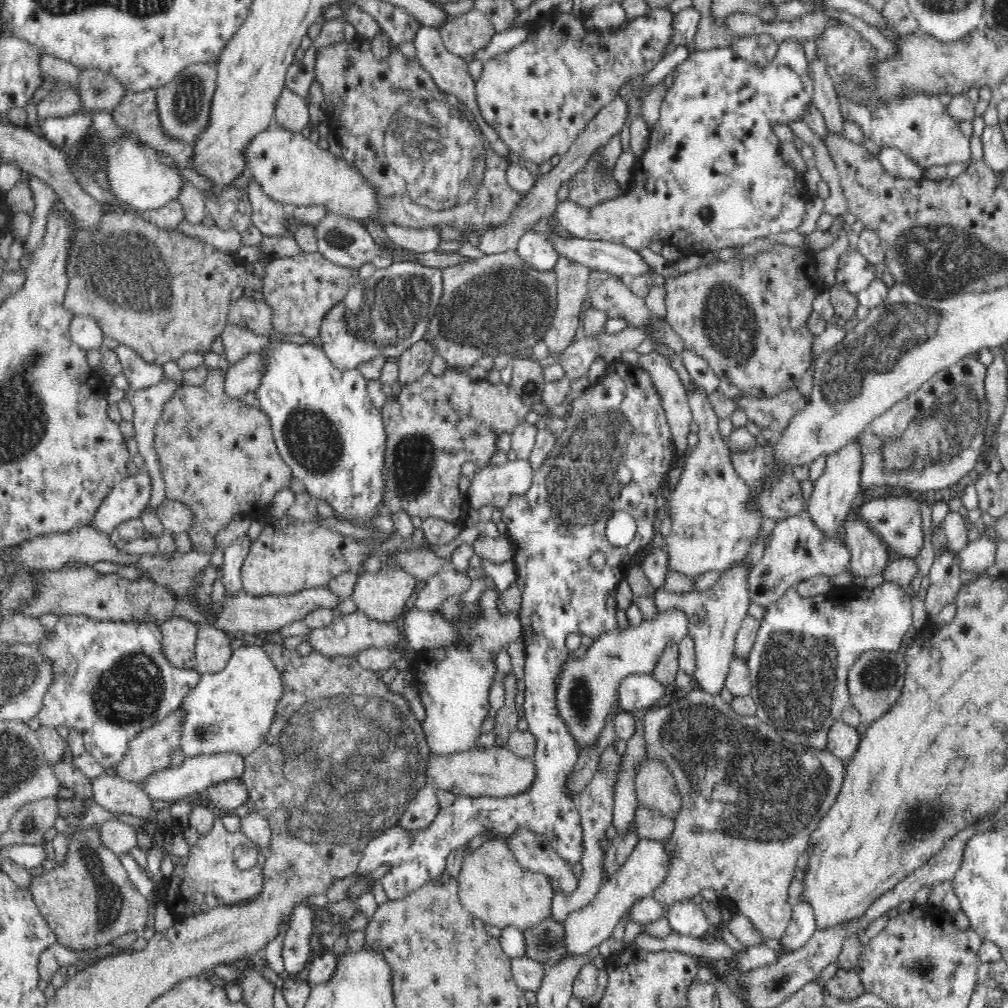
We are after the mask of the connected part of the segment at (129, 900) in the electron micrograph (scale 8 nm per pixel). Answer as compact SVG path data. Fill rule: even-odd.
M88 828L86 832L74 834L68 850L68 862L64 866L52 868L50 874L36 874L29 889L42 918L47 920L57 936L58 943L72 951L98 949L124 934L142 933L150 918L149 902L138 892L117 855L102 842L101 828L100 834L98 828Z

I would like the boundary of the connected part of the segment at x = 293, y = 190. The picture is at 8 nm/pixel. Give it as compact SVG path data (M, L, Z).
M271 123L266 132L258 133L252 142L245 146L245 161L245 174L251 180L256 181L270 198L281 202L288 208L323 204L330 208L330 212L334 212L331 216L344 214L344 216L348 216L348 219L360 220L360 222L370 222L374 218L376 194L366 184L367 180L356 167L350 166L343 157L335 157L330 151L320 148L308 137L304 137L301 132L294 133L280 124Z

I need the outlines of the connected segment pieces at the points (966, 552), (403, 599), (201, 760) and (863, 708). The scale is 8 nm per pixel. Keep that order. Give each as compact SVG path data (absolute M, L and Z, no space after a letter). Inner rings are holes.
M986 536L970 541L958 552L959 566L966 572L980 574L996 559L997 543Z
M396 566L383 567L375 574L372 572L361 572L357 578L351 599L354 601L356 607L358 607L357 611L362 611L368 618L372 618L378 622L398 621L405 614L408 599L410 596L417 594L420 584L421 582L414 578L412 574L408 574L408 572L405 572L401 568Z
M220 752L204 756L185 757L182 764L154 772L140 783L143 791L151 800L180 801L202 793L210 784L241 778L245 769L245 759L235 752Z
M866 651L862 653L847 673L850 704L859 711L862 724L866 727L876 722L902 694L906 676L906 663L899 651Z

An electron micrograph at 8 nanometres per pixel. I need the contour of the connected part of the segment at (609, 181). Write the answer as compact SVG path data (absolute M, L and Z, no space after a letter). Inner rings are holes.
M600 148L586 162L586 166L568 180L567 198L584 208L596 206L624 194L624 191L620 192L621 188L613 176L602 168L602 156L600 155L602 151L603 148Z

